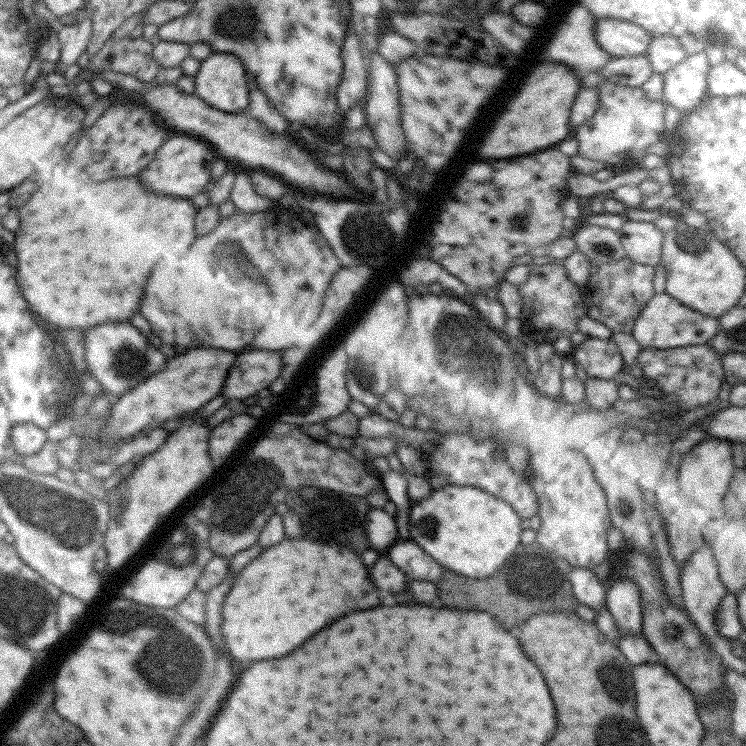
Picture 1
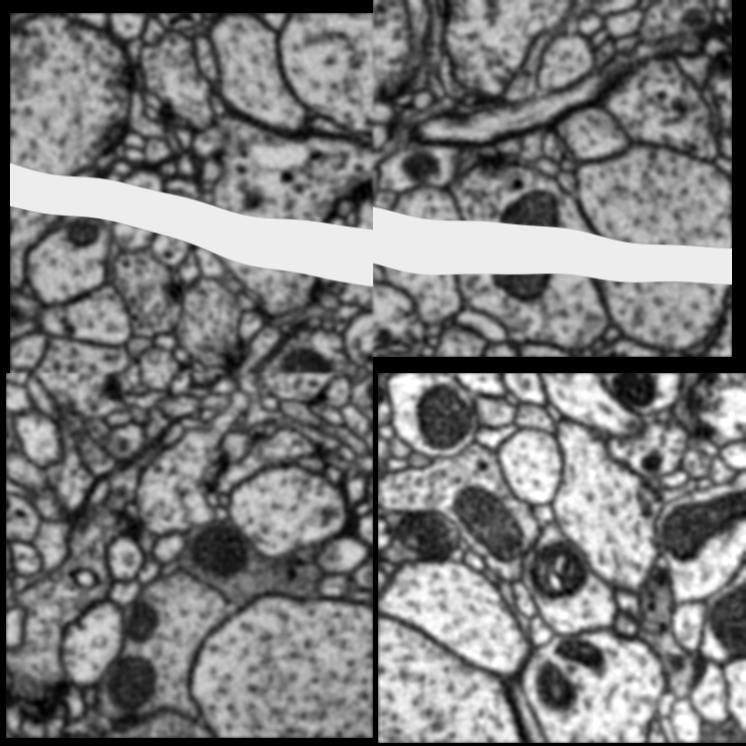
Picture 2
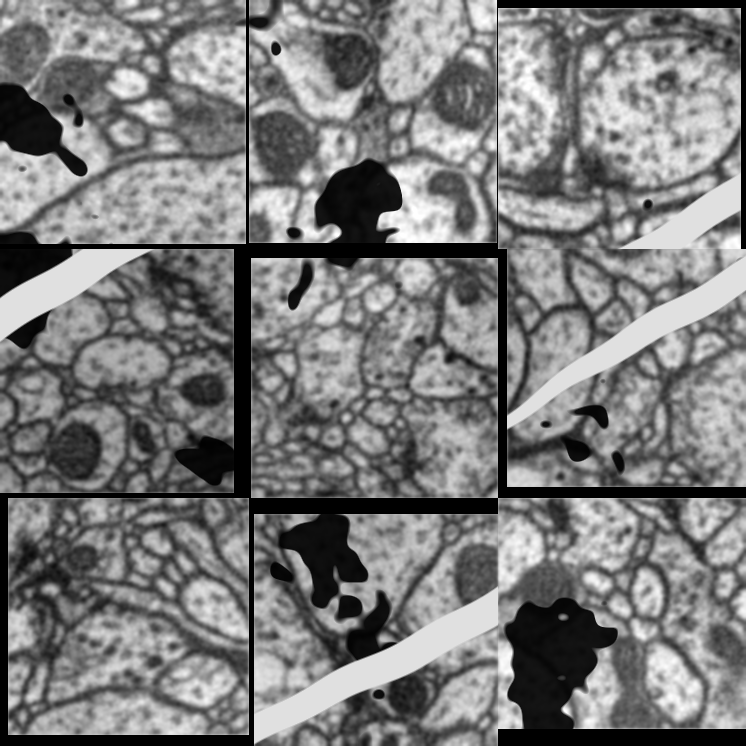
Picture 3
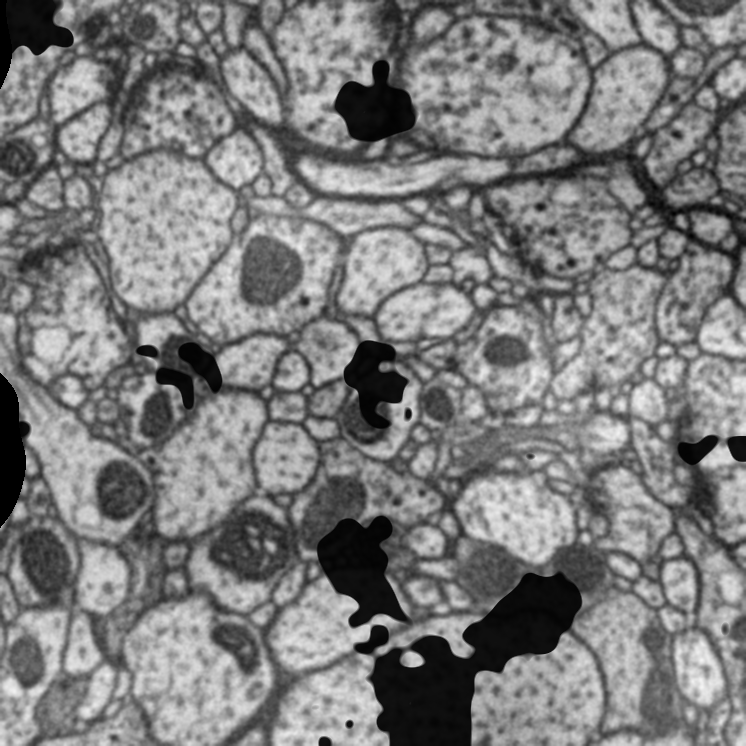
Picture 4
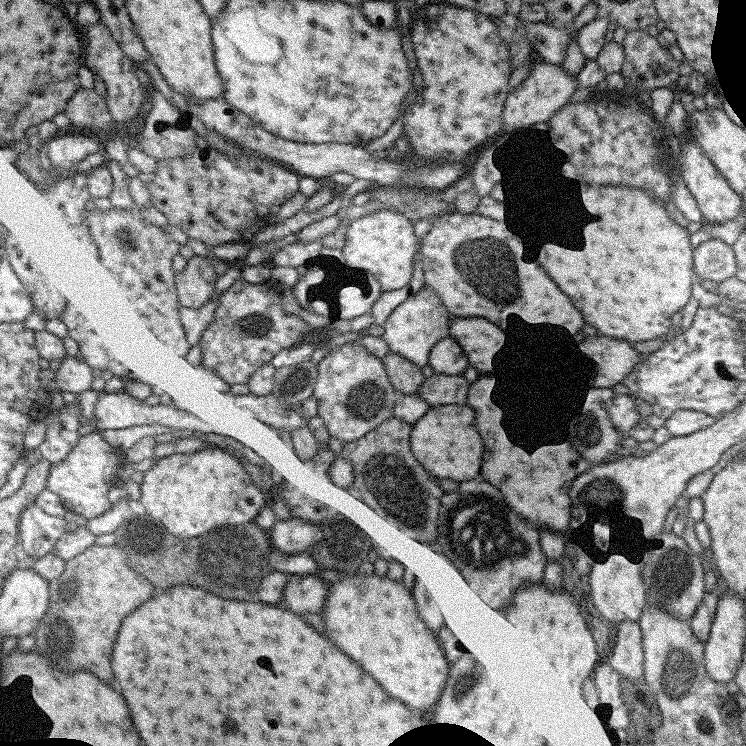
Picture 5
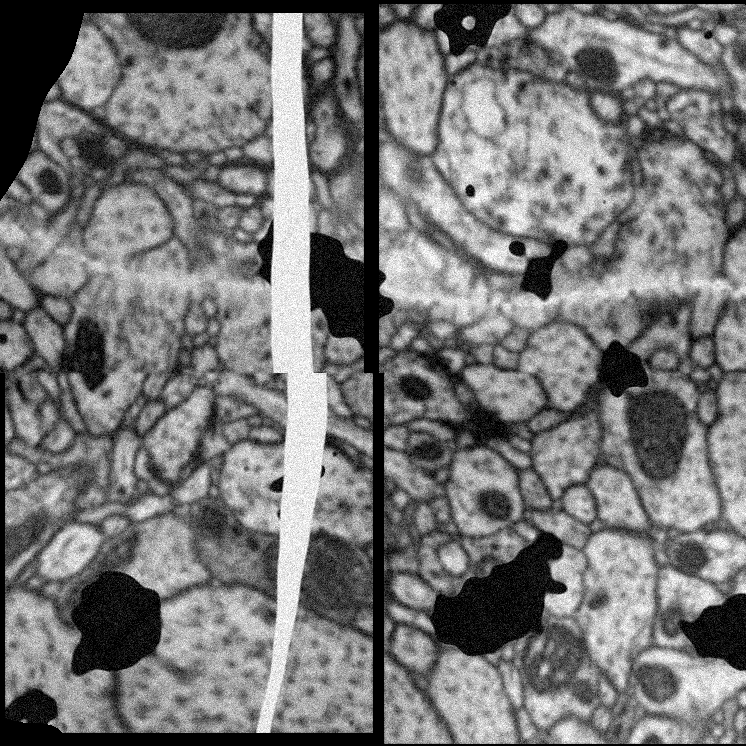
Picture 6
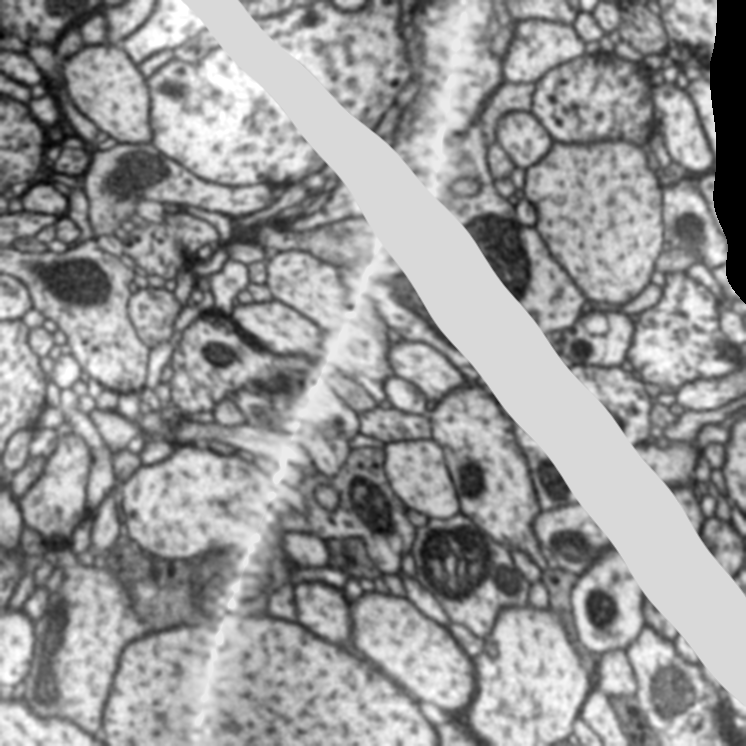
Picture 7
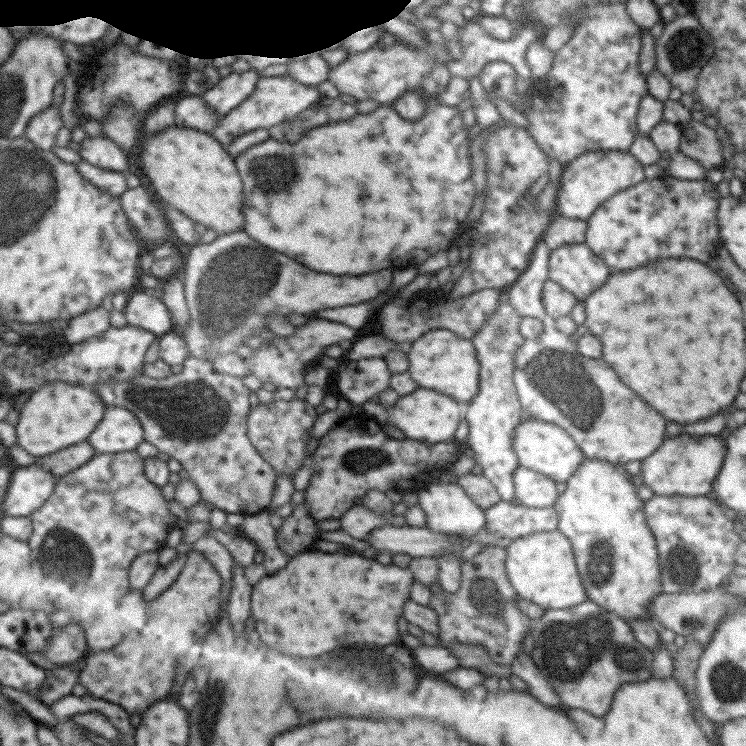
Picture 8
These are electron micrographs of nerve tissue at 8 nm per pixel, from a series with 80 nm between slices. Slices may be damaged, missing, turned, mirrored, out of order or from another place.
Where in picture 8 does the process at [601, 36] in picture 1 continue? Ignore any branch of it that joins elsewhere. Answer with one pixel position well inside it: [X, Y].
[229, 92]

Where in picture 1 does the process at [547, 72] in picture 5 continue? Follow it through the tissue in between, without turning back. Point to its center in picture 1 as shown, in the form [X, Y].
[222, 80]

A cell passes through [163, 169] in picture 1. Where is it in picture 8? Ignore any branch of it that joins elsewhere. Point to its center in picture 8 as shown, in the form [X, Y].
[577, 268]

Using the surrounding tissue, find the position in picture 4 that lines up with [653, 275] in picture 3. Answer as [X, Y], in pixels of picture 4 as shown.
[735, 33]

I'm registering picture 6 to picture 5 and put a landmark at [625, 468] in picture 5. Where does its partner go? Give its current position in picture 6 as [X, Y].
[688, 660]

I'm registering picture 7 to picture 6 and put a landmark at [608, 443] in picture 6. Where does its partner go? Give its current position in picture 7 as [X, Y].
[390, 328]

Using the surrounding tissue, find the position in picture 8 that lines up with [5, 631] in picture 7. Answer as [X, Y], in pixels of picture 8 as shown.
[155, 727]

